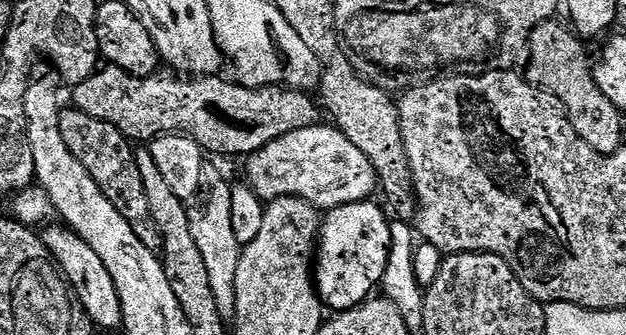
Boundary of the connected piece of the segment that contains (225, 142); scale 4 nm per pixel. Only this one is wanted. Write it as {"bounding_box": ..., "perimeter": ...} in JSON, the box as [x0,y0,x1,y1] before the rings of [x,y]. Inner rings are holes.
{"bounding_box":[70,65,318,159],"perimeter":[[[108,65],[107,67],[100,67],[100,68],[97,68],[96,72],[92,73],[84,81],[80,81],[79,83],[77,83],[77,85],[71,86],[71,89],[70,89],[70,92],[72,92],[71,104],[74,106],[74,108],[78,112],[80,112],[86,116],[90,116],[90,117],[93,117],[94,119],[101,120],[104,123],[110,123],[111,127],[116,127],[118,129],[118,131],[121,133],[121,135],[124,138],[126,138],[129,142],[132,142],[132,143],[133,143],[133,141],[145,141],[145,143],[151,143],[151,142],[155,141],[157,137],[163,137],[165,135],[183,135],[185,137],[189,137],[190,140],[195,143],[195,145],[200,146],[201,150],[203,150],[203,152],[205,154],[211,155],[211,153],[217,153],[217,155],[220,157],[241,157],[241,159],[247,158],[249,155],[258,152],[259,149],[261,149],[262,147],[266,147],[266,143],[270,143],[274,139],[278,139],[279,137],[281,137],[282,135],[286,135],[290,131],[298,131],[299,129],[301,129],[302,127],[306,127],[307,125],[315,125],[315,124],[317,124],[317,121],[318,121],[318,117],[316,117],[317,106],[314,104],[314,101],[313,101],[314,106],[312,106],[312,101],[310,98],[308,98],[311,96],[309,96],[309,94],[304,91],[293,91],[290,89],[286,89],[286,88],[284,88],[283,85],[267,85],[266,87],[264,87],[262,89],[248,89],[245,87],[245,85],[239,84],[235,80],[232,80],[233,82],[232,81],[223,81],[223,79],[222,79],[223,76],[220,76],[220,75],[196,75],[196,76],[193,76],[191,79],[185,79],[183,76],[180,76],[180,75],[168,75],[168,76],[172,76],[172,77],[160,77],[160,76],[161,75],[153,75],[150,77],[132,77],[131,75],[129,75],[129,73],[127,73],[126,71],[122,71],[116,65]]]}

